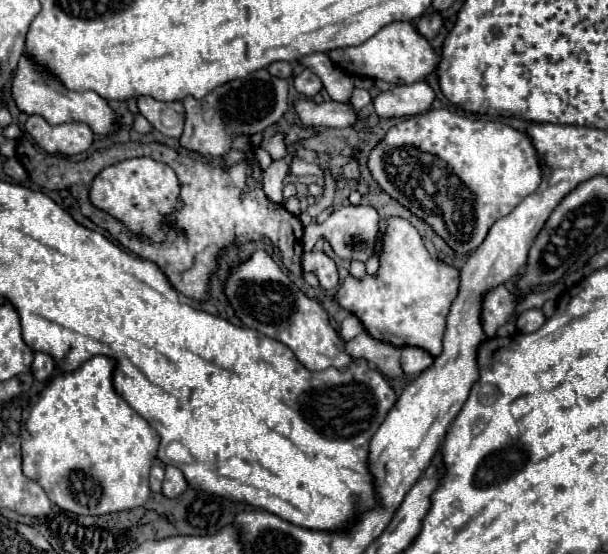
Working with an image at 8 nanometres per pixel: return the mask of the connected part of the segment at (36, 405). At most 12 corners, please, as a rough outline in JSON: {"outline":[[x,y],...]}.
{"outline":[[91,357],[22,411],[23,473],[77,515],[145,505],[157,431]]}

